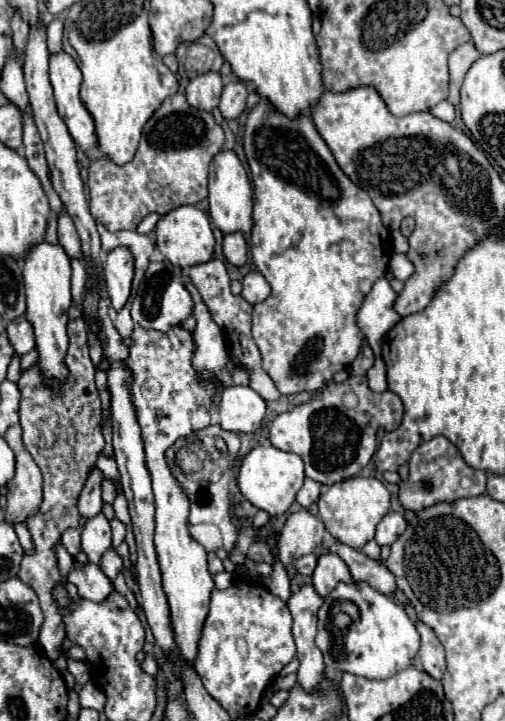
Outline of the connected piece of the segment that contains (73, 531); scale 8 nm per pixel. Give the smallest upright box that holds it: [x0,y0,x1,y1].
[62,528,80,556]

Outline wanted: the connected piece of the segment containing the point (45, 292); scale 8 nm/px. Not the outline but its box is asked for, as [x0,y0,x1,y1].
[24,242,72,380]

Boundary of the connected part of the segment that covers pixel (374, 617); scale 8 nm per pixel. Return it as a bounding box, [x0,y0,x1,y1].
[316,582,420,680]

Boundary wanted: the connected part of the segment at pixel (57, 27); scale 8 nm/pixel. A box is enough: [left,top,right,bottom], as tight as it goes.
[48,18,62,54]

